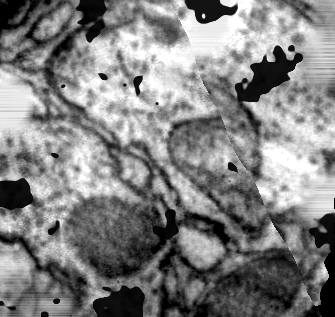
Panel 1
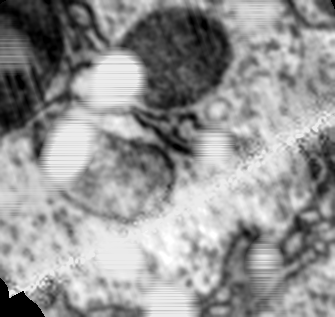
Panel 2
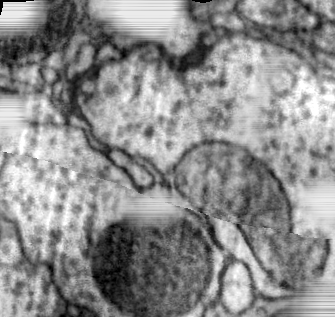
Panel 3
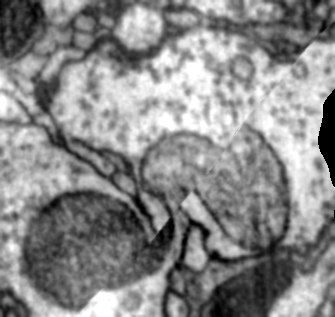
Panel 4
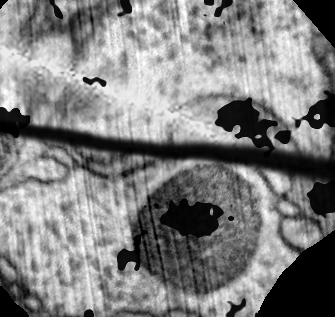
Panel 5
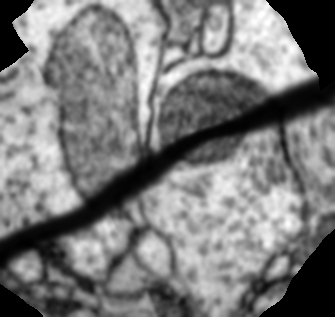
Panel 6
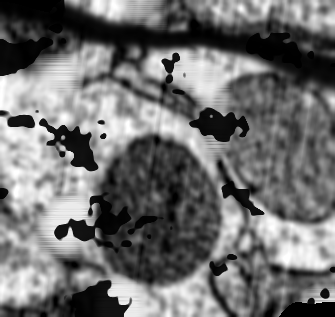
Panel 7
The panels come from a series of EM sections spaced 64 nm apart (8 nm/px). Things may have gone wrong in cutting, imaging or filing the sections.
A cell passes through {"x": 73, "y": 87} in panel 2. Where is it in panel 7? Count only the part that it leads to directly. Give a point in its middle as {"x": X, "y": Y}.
{"x": 246, "y": 243}

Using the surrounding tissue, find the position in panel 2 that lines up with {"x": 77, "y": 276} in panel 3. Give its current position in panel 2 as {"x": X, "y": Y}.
{"x": 232, "y": 9}

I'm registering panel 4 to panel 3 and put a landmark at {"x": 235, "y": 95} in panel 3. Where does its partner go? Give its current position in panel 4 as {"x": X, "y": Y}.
{"x": 194, "y": 86}

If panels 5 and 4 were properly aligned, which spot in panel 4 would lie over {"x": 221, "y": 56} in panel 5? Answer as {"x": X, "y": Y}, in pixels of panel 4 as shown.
{"x": 292, "y": 116}

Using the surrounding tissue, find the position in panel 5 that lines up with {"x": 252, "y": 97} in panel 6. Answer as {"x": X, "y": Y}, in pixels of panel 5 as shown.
{"x": 236, "y": 259}

